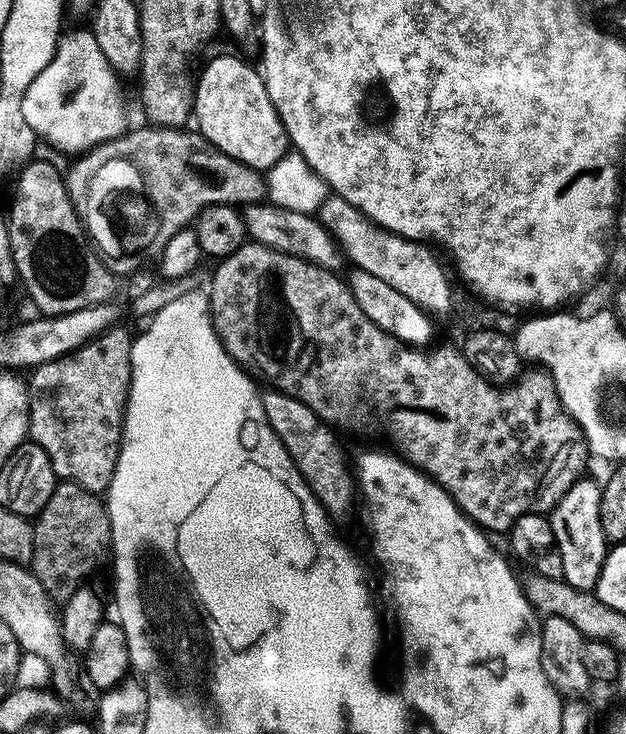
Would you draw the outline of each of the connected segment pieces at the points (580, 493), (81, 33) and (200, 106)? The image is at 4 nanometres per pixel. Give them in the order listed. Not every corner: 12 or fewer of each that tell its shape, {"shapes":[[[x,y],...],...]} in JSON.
{"shapes":[[[581,478],[550,513],[562,579],[592,592],[608,557],[599,483]],[[61,31],[26,90],[37,137],[81,154],[126,131],[118,73]],[[216,56],[194,84],[194,124],[257,170],[290,150],[263,75]]]}

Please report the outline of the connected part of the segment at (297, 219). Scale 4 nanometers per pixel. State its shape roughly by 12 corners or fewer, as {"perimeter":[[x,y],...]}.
{"perimeter":[[247,205],[255,243],[320,268],[340,270],[345,253],[315,215]]}

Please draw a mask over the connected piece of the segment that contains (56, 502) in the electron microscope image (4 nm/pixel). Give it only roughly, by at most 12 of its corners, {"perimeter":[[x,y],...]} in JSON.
{"perimeter":[[57,486],[30,569],[48,599],[85,587],[112,543],[105,501]]}

